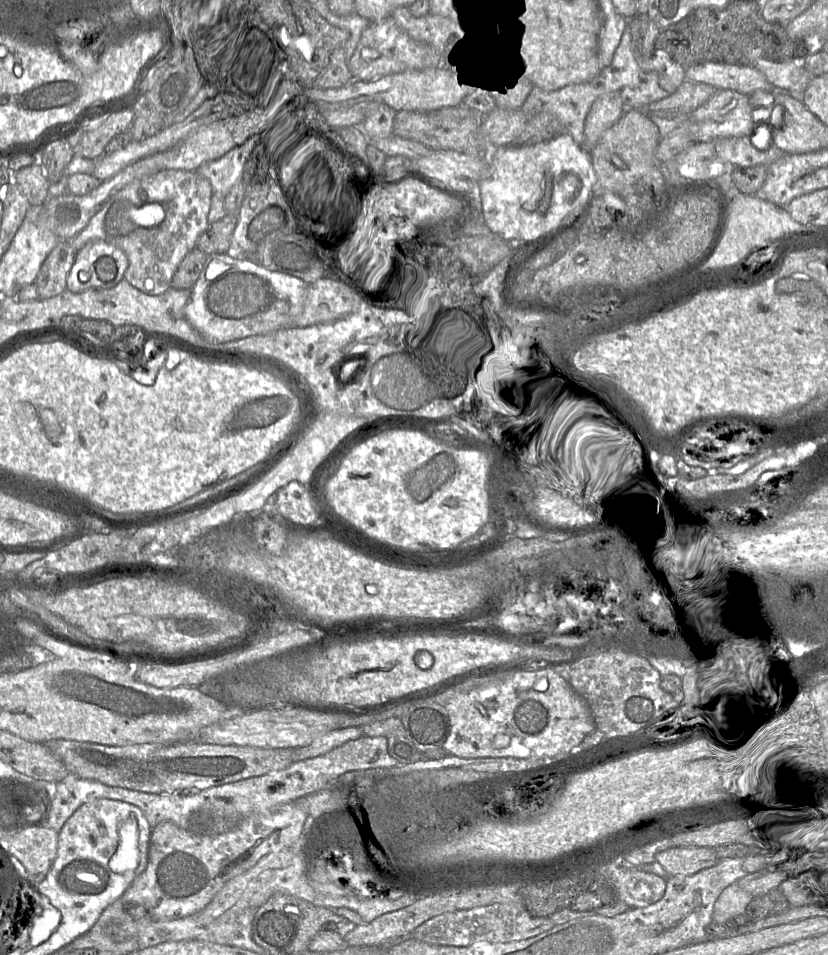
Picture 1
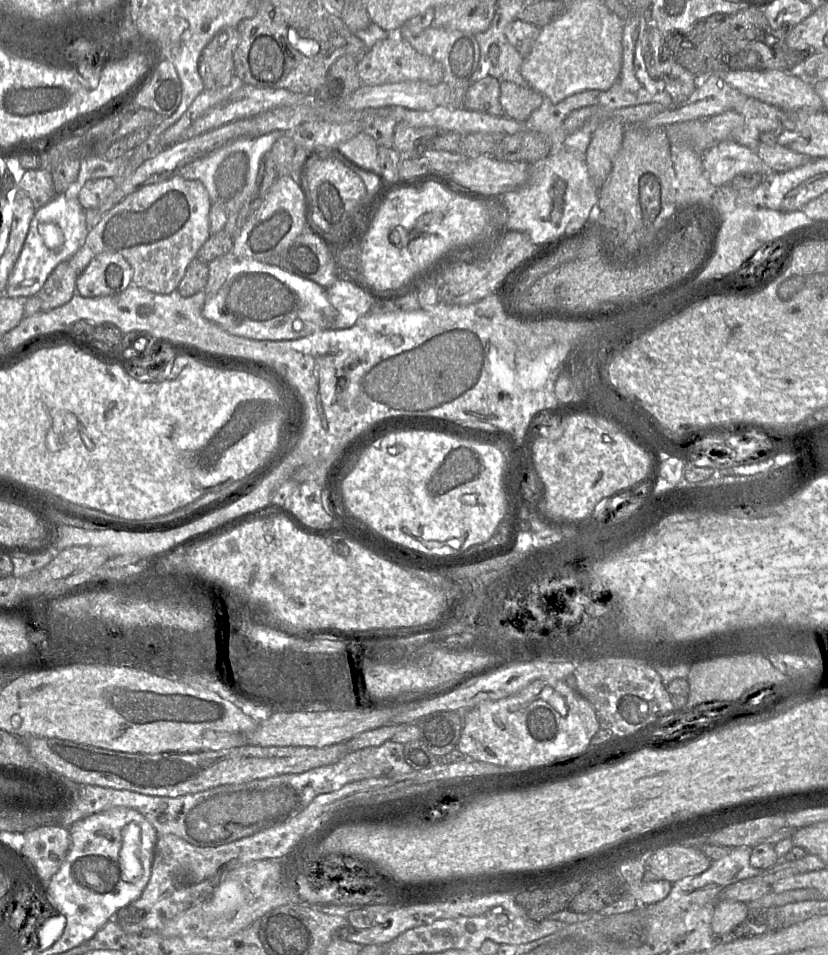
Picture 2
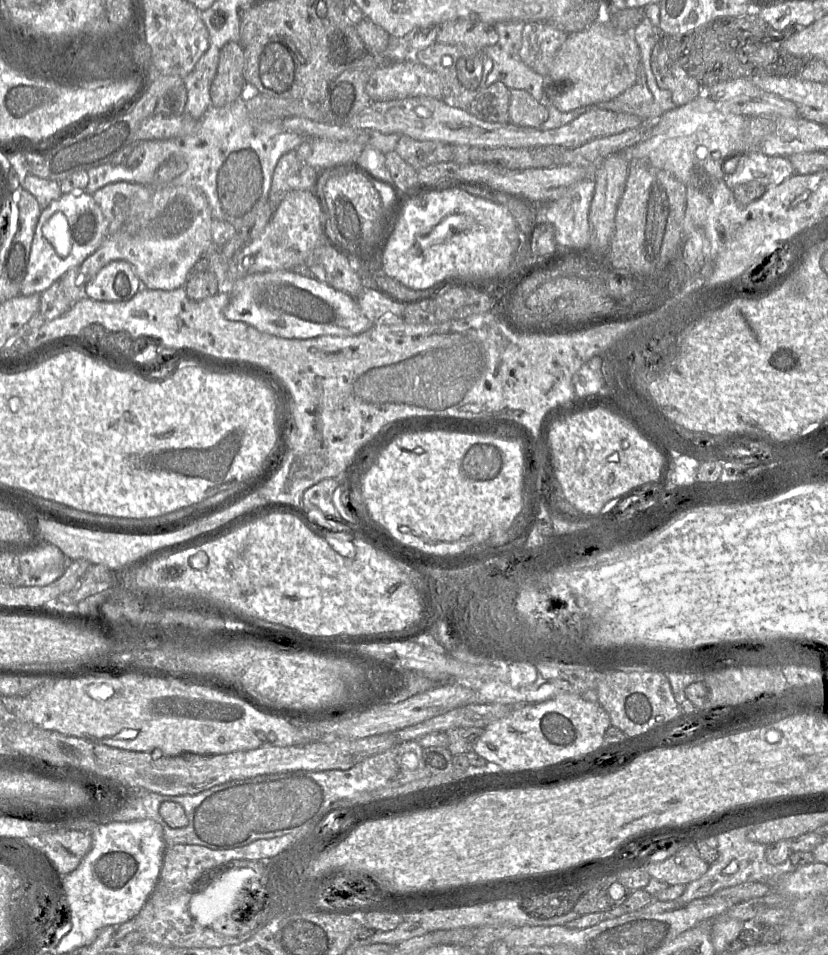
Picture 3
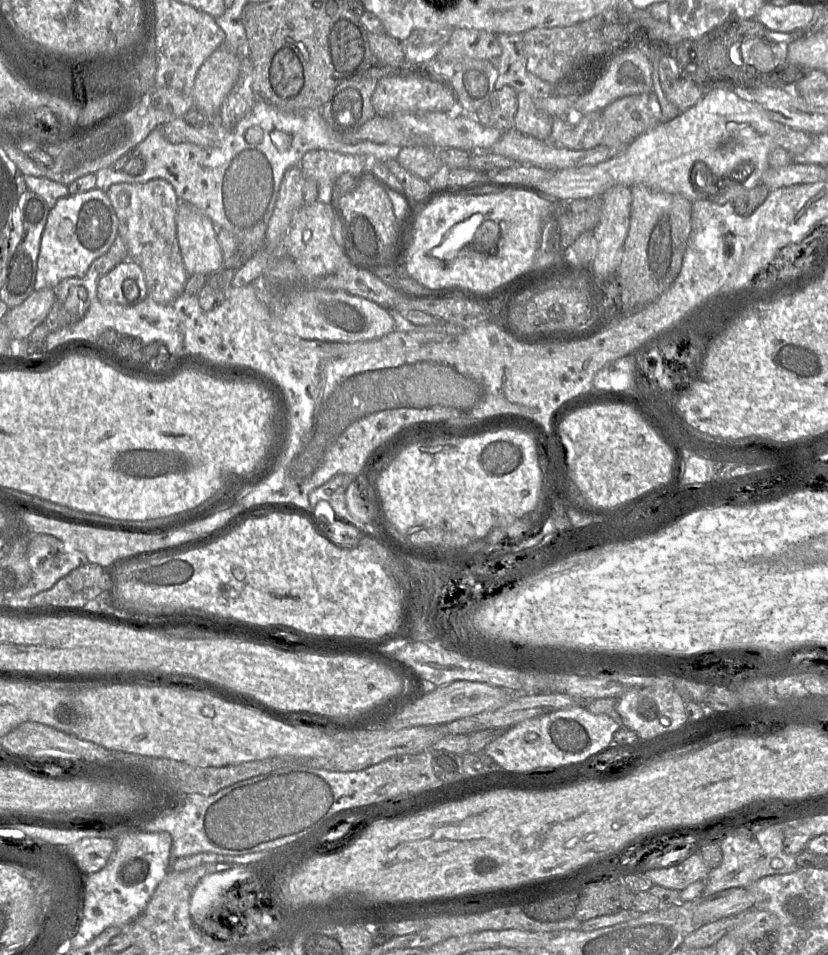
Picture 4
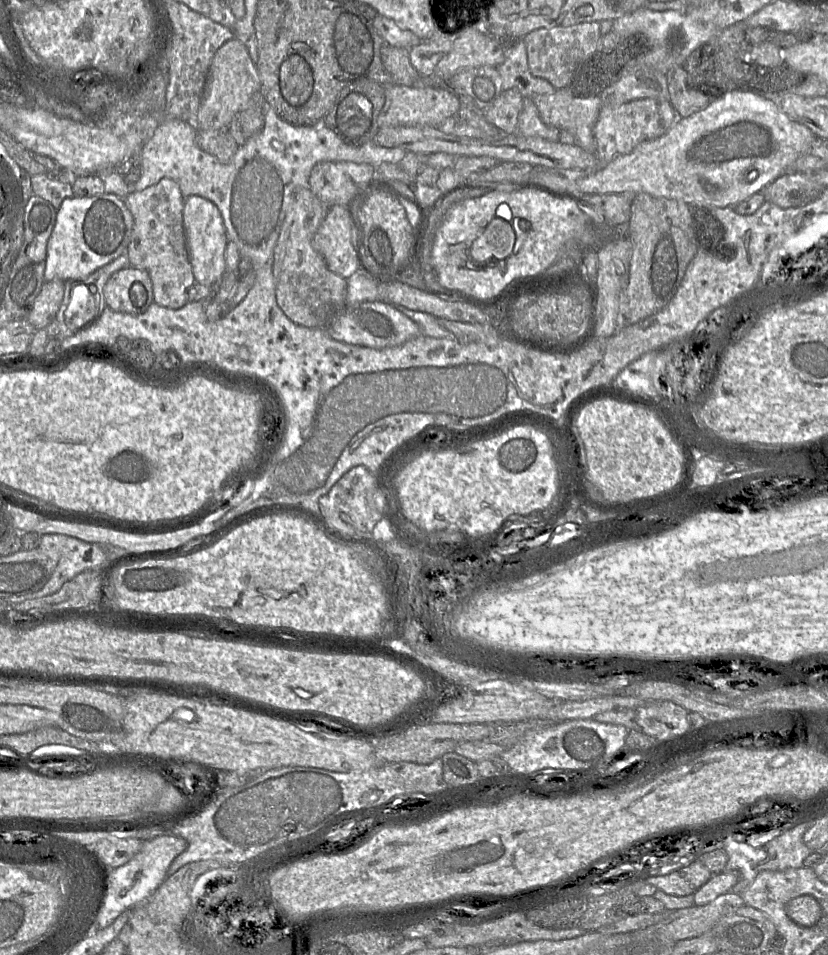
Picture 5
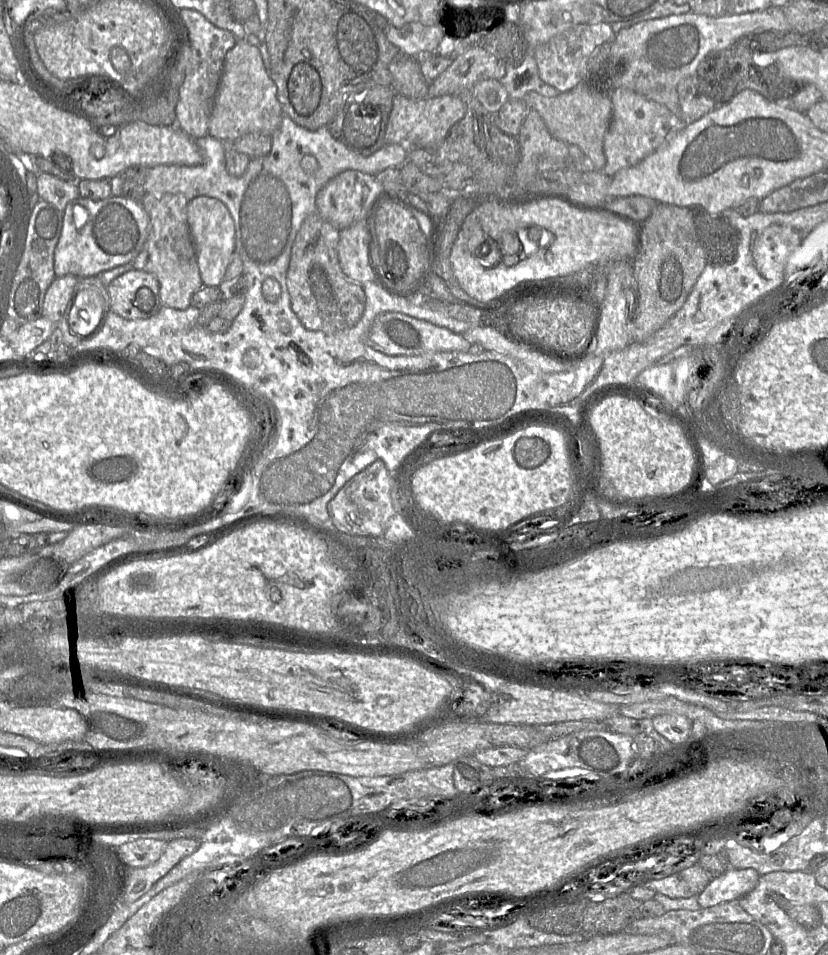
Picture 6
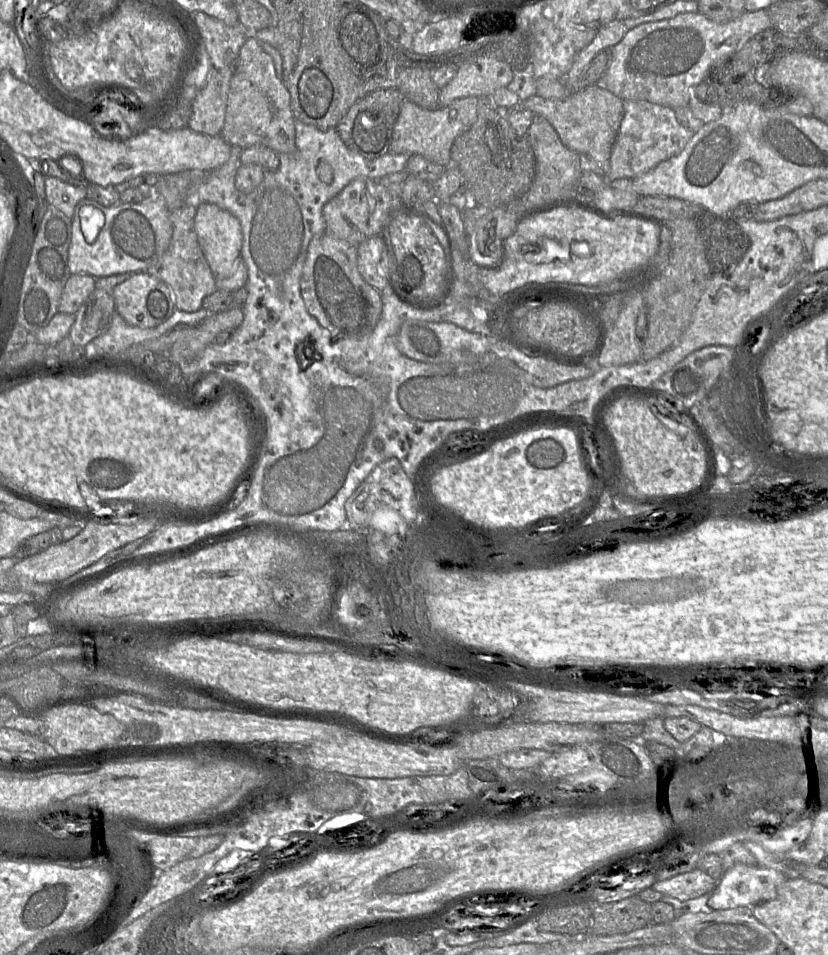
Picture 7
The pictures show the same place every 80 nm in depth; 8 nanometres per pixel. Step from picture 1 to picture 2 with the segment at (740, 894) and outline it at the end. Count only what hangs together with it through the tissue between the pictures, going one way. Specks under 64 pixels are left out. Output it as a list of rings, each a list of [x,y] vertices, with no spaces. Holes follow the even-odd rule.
[[[719,900],[712,918],[712,929],[717,939],[733,939],[731,932],[746,918],[748,906],[744,902]]]

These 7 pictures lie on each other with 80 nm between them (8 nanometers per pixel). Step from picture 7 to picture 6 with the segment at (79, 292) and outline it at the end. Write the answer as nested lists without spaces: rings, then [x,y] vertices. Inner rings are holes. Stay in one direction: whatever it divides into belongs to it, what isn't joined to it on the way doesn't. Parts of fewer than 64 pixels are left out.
[[[74,275],[56,277],[46,291],[43,301],[43,316],[57,323],[70,304],[79,278]]]

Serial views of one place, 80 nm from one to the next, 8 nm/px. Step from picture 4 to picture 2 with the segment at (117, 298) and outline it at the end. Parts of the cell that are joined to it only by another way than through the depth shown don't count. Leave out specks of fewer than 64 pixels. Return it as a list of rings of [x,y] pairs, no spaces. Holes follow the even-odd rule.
[[[118,253],[95,256],[76,279],[76,294],[85,297],[113,296],[132,284],[133,270]]]

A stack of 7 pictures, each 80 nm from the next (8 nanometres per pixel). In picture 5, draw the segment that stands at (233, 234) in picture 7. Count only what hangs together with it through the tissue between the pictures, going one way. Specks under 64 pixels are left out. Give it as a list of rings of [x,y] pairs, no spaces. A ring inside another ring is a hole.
[[[192,195],[185,198],[183,227],[188,256],[196,282],[213,287],[226,272],[225,249],[229,241],[218,207],[201,196]]]

